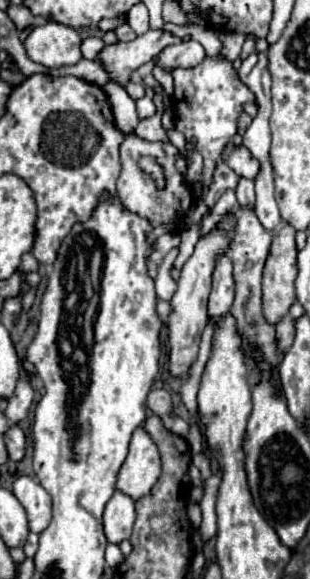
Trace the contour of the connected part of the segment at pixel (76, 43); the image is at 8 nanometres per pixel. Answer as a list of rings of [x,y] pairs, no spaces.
[[[56,21],[34,27],[24,41],[28,57],[44,67],[76,65],[78,61],[82,61],[80,45],[82,37],[78,35],[78,31]]]

